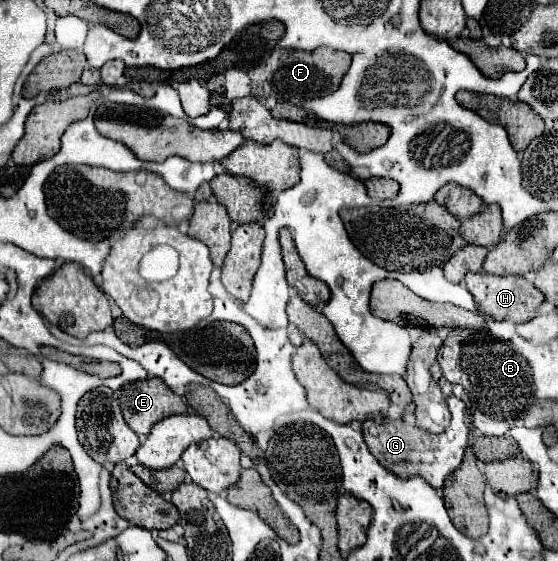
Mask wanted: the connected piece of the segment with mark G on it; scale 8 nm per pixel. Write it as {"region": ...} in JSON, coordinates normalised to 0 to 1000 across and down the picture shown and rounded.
{"region":[[[805,704],[801,708],[801,722],[808,733],[808,758],[797,772],[787,775],[772,775],[765,768],[754,768],[746,759],[731,758],[722,747],[683,747],[683,750],[654,750],[651,754],[651,779],[658,786],[661,804],[668,807],[668,815],[676,815],[676,822],[683,829],[690,829],[697,840],[711,843],[715,850],[740,850],[740,847],[754,847],[758,854],[765,854],[776,868],[790,868],[797,850],[805,843],[812,843],[830,818],[830,807],[837,800],[837,779],[841,779],[841,765],[833,758],[833,718],[815,708]]]}

